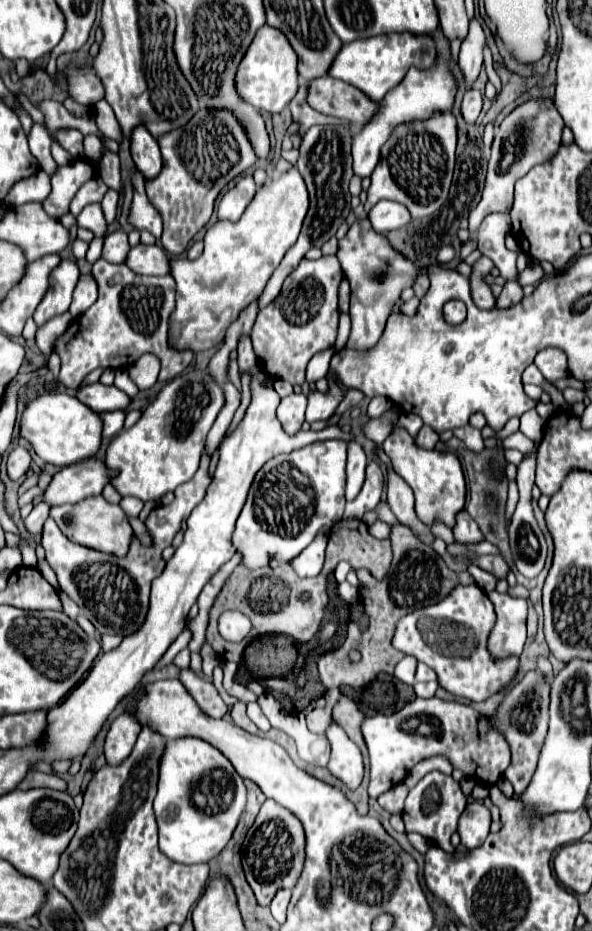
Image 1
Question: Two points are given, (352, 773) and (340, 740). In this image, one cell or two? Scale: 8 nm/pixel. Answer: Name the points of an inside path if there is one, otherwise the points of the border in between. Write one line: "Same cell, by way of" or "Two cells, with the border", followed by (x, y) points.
Same cell, by way of (352, 757)

